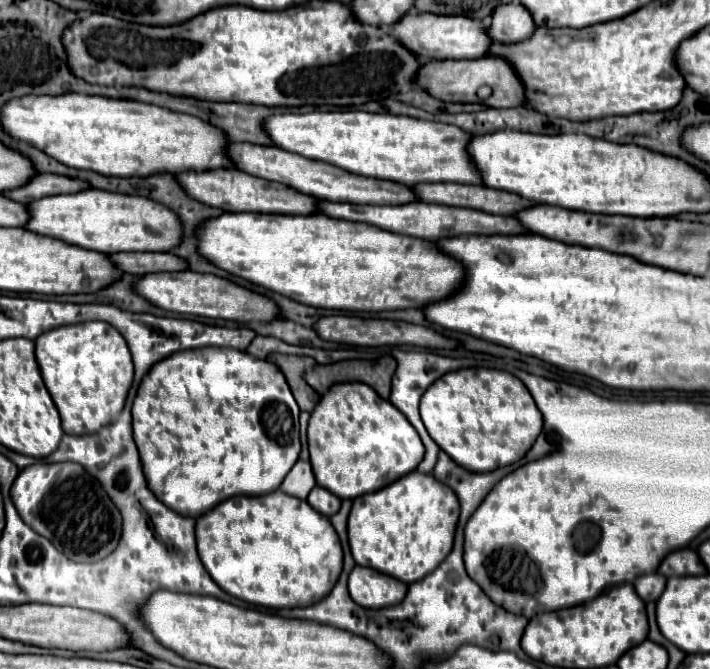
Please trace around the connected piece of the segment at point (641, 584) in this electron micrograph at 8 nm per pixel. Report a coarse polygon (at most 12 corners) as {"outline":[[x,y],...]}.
{"outline":[[659,572],[643,574],[633,582],[643,602],[661,596],[667,578]]}

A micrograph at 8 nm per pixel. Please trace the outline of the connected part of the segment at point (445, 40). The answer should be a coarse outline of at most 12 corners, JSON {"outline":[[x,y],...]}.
{"outline":[[403,16],[391,32],[425,60],[487,54],[491,38],[465,16]]}

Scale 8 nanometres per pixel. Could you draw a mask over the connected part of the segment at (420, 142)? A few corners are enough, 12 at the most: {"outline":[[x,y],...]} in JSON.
{"outline":[[275,114],[283,150],[407,186],[483,184],[451,124]]}

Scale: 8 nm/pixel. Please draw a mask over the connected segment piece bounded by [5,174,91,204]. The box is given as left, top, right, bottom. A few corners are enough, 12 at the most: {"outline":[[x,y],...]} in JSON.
{"outline":[[37,174],[29,184],[5,192],[29,204],[39,196],[81,192],[91,184],[69,176]]}

